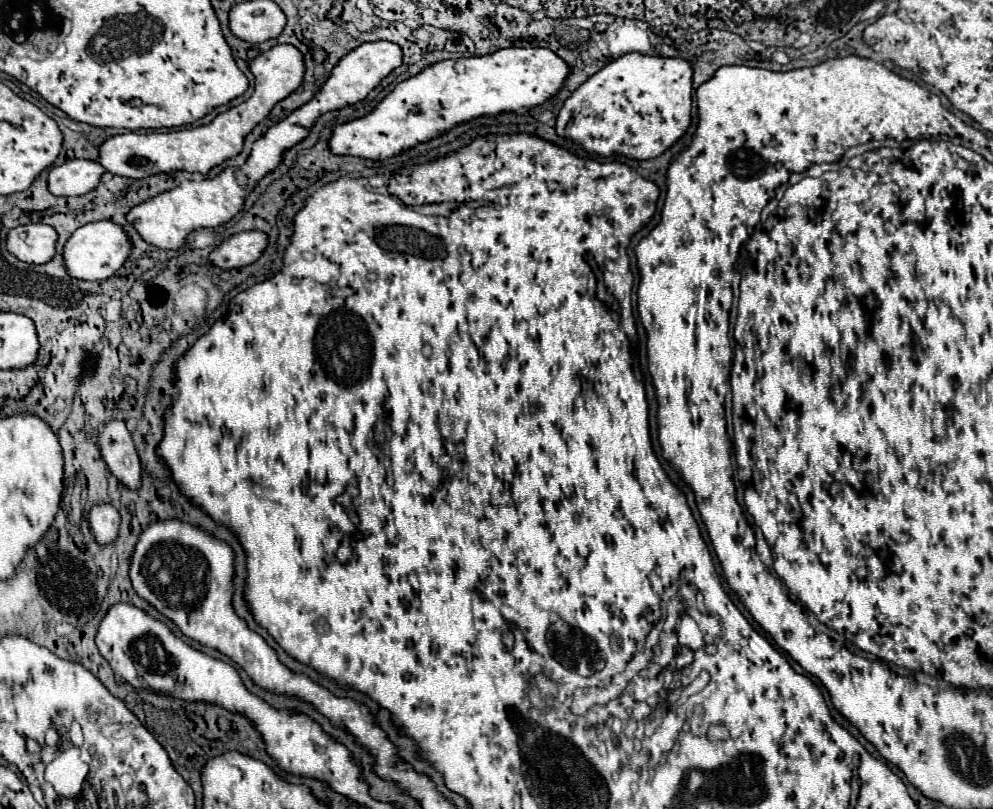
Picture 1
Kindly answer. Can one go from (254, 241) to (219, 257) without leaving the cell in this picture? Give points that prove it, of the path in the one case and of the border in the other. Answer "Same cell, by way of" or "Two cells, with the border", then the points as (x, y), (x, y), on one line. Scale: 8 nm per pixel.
Same cell, by way of (231, 245)

